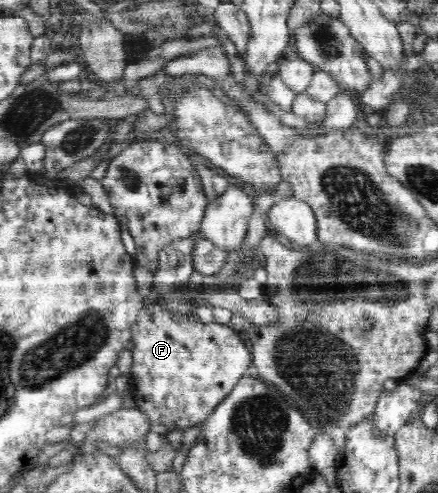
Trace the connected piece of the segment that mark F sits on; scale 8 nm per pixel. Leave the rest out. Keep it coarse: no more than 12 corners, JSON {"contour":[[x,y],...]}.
{"contour":[[160,304],[131,327],[151,425],[207,420],[253,365],[229,325]]}

